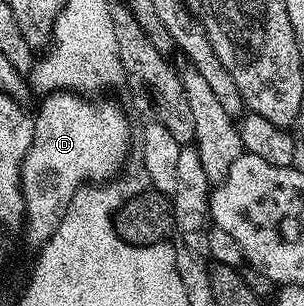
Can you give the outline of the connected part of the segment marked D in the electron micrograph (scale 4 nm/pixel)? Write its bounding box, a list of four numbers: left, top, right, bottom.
[22,92,130,244]

